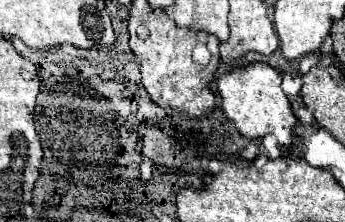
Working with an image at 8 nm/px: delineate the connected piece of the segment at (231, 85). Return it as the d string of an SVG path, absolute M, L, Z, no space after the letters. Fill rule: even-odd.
M249 62L245 66L239 66L239 68L233 68L231 72L225 72L217 78L217 92L221 96L221 108L225 112L225 116L237 126L237 130L247 136L247 138L263 138L265 134L273 134L279 144L283 146L289 146L293 142L293 126L297 122L293 110L291 110L291 104L287 100L287 96L283 94L281 90L281 74L271 68L269 64L265 62Z

